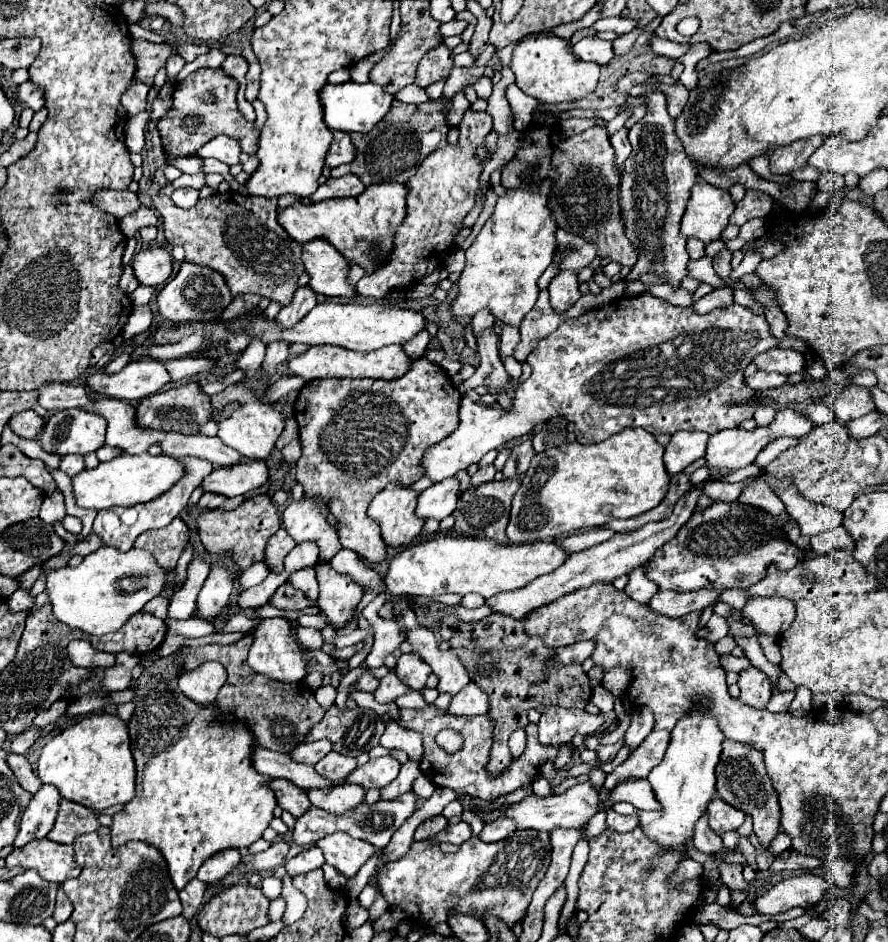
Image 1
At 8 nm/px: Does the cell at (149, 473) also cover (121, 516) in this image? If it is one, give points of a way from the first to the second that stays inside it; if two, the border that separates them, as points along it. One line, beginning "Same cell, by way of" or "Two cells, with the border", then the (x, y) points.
Two cells, with the border (98, 510), (112, 509), (113, 507), (133, 507), (133, 505), (148, 503), (162, 497), (186, 476), (186, 466), (184, 466), (180, 458)

